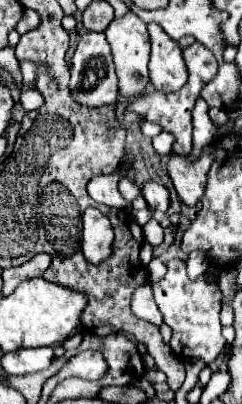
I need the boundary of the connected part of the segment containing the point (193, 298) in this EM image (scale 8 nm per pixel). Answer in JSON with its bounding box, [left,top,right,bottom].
[152,259,226,363]

